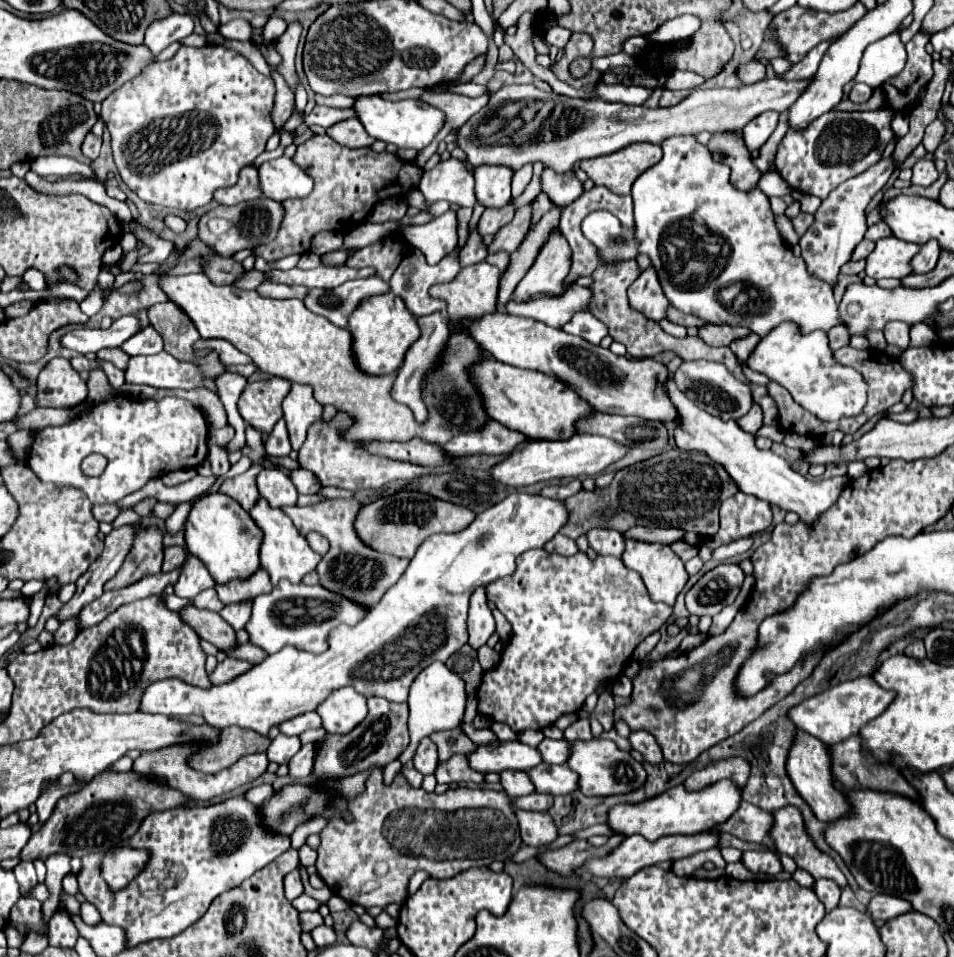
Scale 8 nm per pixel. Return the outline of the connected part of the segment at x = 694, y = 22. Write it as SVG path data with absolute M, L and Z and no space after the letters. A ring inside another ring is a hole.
M680 16L680 18L674 18L674 20L668 20L664 22L652 36L652 40L658 40L660 44L668 44L672 40L678 40L678 38L688 38L692 36L698 28L702 26L702 20L696 18L696 16Z

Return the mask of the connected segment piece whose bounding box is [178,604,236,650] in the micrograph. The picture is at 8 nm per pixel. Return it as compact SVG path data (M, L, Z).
M188 604L178 614L184 620L184 624L188 624L200 638L212 642L218 650L236 648L234 630L228 622L224 622L224 618L218 612L200 610L194 604Z

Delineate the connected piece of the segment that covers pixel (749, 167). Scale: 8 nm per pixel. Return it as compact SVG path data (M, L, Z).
M714 132L706 148L716 162L730 166L732 184L738 190L750 192L758 186L762 172L754 166L742 132Z

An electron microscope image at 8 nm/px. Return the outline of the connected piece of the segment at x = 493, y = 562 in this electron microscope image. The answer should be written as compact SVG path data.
M514 492L504 498L500 504L486 508L476 516L476 520L456 532L456 534L432 534L422 542L416 556L410 560L404 576L384 594L384 598L356 624L356 626L340 626L328 634L328 648L320 654L300 652L296 648L282 648L280 652L268 656L244 676L220 686L212 686L210 690L196 688L184 684L176 678L166 678L154 682L146 688L142 696L142 712L166 714L166 716L192 716L200 714L204 720L216 728L240 726L250 728L258 734L266 735L268 730L284 720L300 716L304 712L312 712L326 700L328 694L342 686L354 686L366 698L380 696L388 702L406 702L408 688L428 664L440 660L446 662L460 646L468 642L466 636L466 616L468 616L468 600L472 592L480 586L486 586L498 578L512 576L516 556L530 548L544 546L560 528L568 522L568 512L564 512L564 504L558 500L548 500L544 496L530 496L522 492Z

